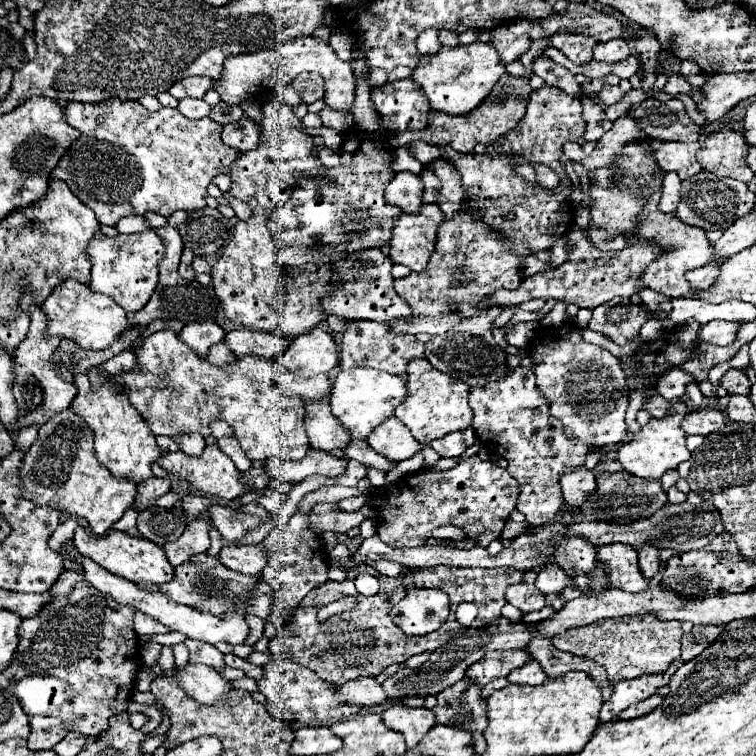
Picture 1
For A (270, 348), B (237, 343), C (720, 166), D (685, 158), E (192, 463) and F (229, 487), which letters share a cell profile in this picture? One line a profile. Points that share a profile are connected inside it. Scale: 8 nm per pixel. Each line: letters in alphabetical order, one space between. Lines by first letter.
A B
C
D
E F

